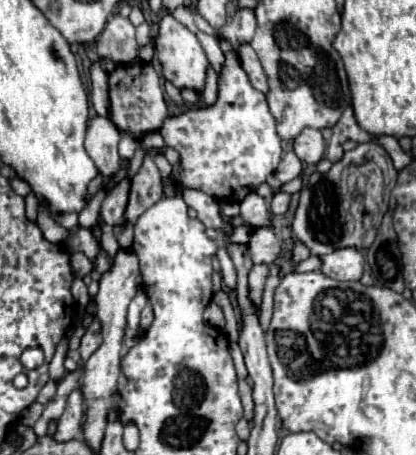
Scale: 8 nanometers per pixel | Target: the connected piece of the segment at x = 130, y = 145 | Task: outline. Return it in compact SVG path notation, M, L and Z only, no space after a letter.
M127 133L121 135L118 152L123 159L131 159L135 151L137 151L137 147L139 147L139 141L135 141L135 137L127 137Z

